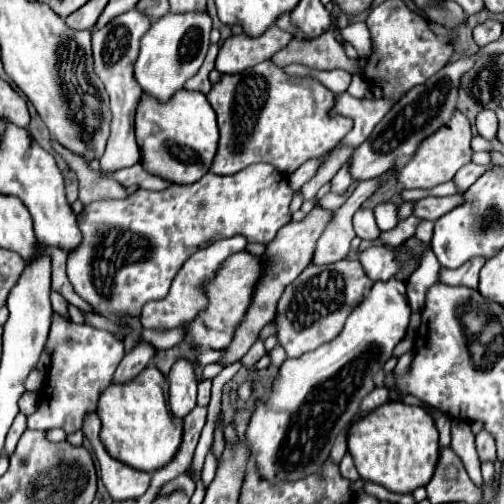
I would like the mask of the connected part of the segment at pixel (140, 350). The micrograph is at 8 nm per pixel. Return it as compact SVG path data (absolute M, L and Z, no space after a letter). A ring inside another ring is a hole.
M141 341L133 351L129 351L123 361L119 363L115 375L113 375L113 383L115 385L123 385L129 383L131 379L135 379L151 361L153 357L153 347L147 341Z

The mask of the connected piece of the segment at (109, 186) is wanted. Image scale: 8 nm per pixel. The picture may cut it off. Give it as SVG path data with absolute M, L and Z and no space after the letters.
M51 141L53 149L57 155L61 155L67 165L77 173L77 179L79 179L79 199L81 203L91 203L91 201L97 201L97 199L103 199L103 197L115 197L115 199L123 199L127 197L125 189L113 181L113 179L101 179L91 167L89 167L89 161L71 153L69 149L65 149L63 145L59 145L57 141Z

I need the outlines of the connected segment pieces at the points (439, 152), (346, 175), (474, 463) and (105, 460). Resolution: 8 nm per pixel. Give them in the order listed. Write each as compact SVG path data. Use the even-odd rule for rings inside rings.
M457 111L451 117L451 123L447 123L447 127L441 127L435 135L431 135L431 139L425 139L419 145L419 151L415 151L415 155L411 157L411 161L401 167L399 185L403 189L433 189L445 181L451 181L465 163L471 163L473 157L471 139L473 139L471 123L463 113Z
M347 161L331 179L331 191L339 193L339 191L345 191L349 185L351 185L351 173L349 173L349 161Z
M453 419L451 425L451 449L461 457L469 477L475 481L477 487L483 487L481 477L481 463L475 451L475 437L469 429L469 423L463 423L461 419Z
M87 415L85 425L83 425L83 433L89 439L99 465L101 465L101 481L107 487L109 495L113 497L113 501L125 501L125 499L137 499L141 497L151 481L151 475L147 475L145 471L135 471L133 467L127 467L125 463L113 459L107 449L103 447L101 439L99 439L99 431L101 431L101 421L97 415Z

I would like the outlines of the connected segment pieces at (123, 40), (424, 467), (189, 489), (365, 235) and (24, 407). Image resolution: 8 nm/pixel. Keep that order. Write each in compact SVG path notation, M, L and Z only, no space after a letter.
M133 9L133 11L127 11L119 17L115 17L103 29L93 33L93 61L95 61L93 69L95 69L95 75L105 85L105 91L111 101L111 115L113 115L107 151L101 157L103 171L115 171L115 169L131 167L131 165L139 163L139 147L135 141L133 123L135 123L135 111L139 107L143 91L139 91L139 87L133 79L133 63L139 55L139 41L149 27L151 27L149 19L145 15L139 15L137 9Z
M401 401L379 405L347 429L347 449L361 479L379 483L393 493L413 493L413 489L427 485L439 459L437 439L439 433L431 415L423 407Z
M183 473L183 475L179 475L177 479L173 479L173 485L171 485L171 487L165 487L161 495L171 493L171 491L175 491L175 489L183 489L183 491L191 497L191 495L193 495L193 491L195 491L195 483L187 477L187 473Z
M359 209L353 217L353 227L357 237L361 237L363 241L375 241L381 237L381 229L377 227L371 209Z
M25 391L19 399L19 411L23 415L31 415L31 413L35 413L35 409L37 409L37 395Z

